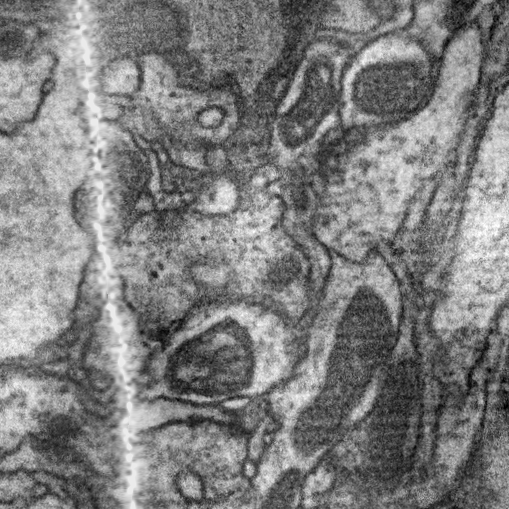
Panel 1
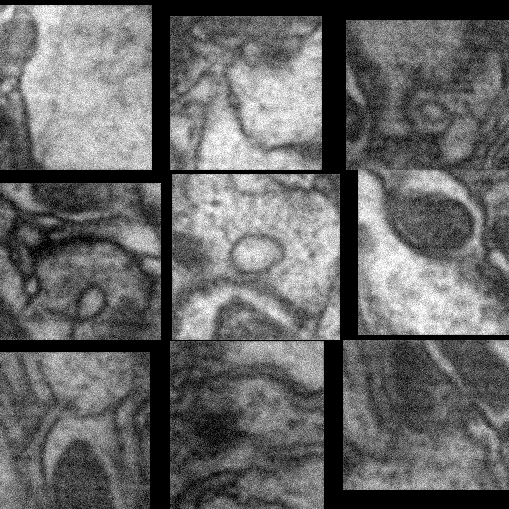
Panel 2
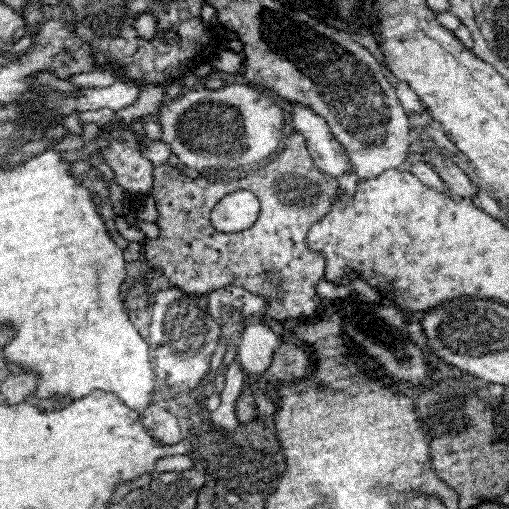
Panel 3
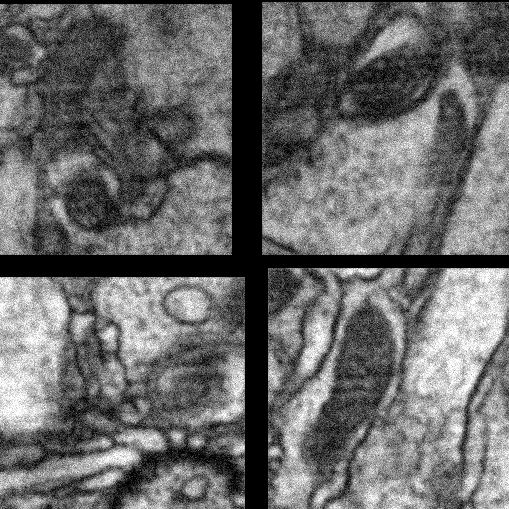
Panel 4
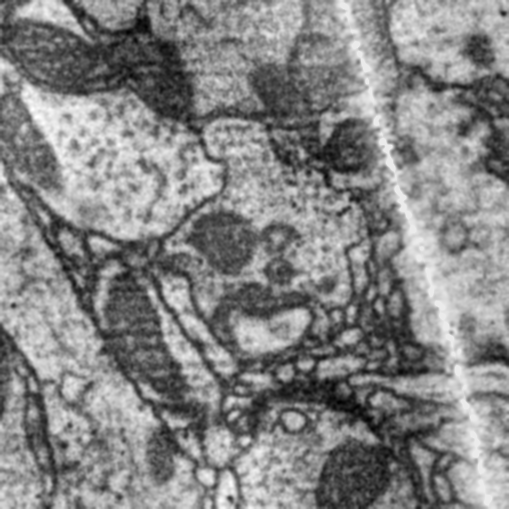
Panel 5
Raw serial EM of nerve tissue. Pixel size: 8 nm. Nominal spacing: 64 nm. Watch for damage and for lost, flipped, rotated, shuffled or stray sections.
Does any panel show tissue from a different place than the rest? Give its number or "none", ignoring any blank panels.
none

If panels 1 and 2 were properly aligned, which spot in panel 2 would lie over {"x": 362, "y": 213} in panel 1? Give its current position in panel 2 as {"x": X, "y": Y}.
{"x": 84, "y": 366}

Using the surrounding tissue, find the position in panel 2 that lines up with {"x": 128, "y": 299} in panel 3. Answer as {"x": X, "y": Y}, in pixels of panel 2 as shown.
{"x": 29, "y": 42}

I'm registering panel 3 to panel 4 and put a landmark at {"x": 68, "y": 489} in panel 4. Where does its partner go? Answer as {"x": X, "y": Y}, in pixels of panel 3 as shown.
{"x": 54, "y": 84}

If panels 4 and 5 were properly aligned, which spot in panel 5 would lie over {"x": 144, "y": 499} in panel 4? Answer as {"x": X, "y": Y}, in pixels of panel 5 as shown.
{"x": 344, "y": 425}

